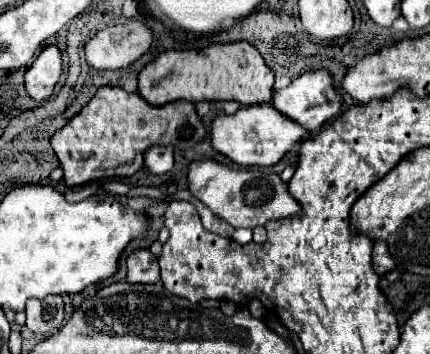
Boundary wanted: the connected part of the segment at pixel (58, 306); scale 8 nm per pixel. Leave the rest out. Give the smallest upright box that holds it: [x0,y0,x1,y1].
[26,295,64,335]

